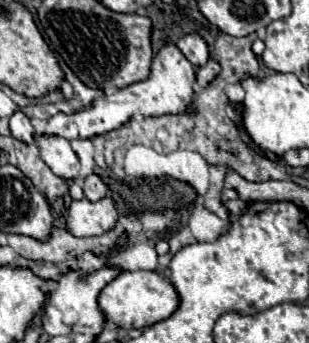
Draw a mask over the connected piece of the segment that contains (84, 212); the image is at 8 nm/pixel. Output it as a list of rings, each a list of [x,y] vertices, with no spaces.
[[[87,198],[75,200],[69,208],[67,226],[73,236],[101,236],[109,232],[119,220],[113,198],[91,202]]]

